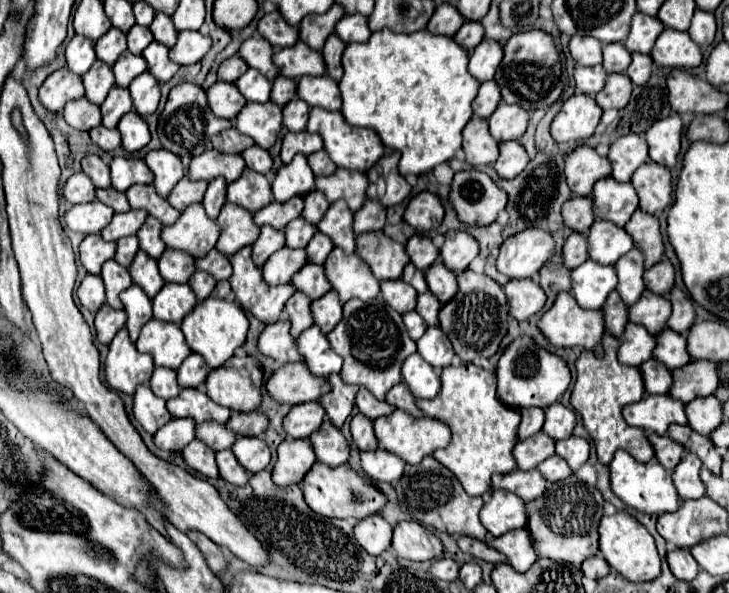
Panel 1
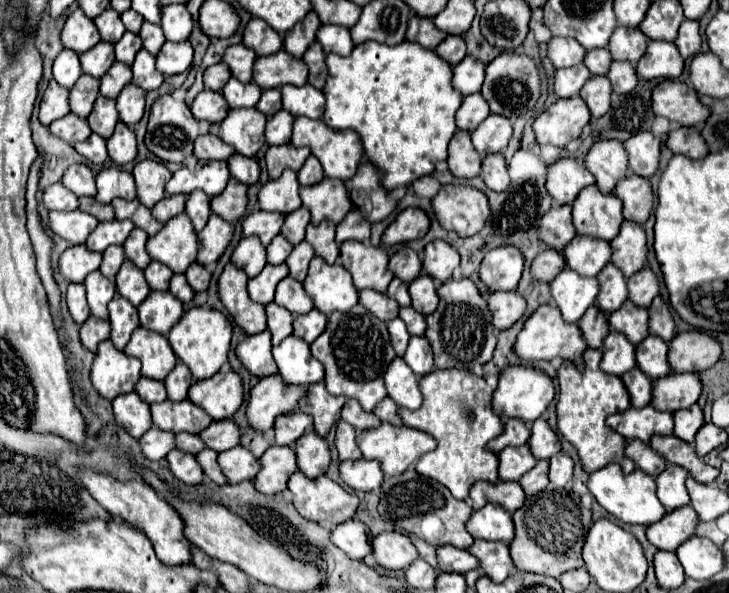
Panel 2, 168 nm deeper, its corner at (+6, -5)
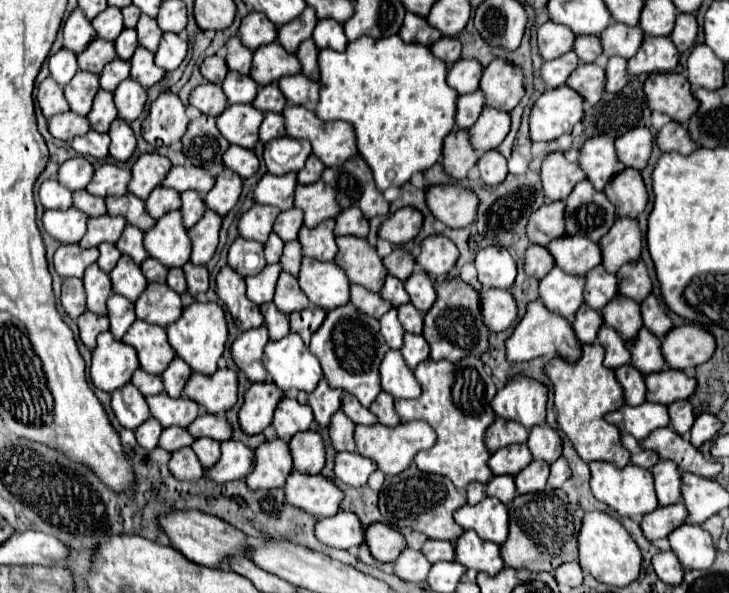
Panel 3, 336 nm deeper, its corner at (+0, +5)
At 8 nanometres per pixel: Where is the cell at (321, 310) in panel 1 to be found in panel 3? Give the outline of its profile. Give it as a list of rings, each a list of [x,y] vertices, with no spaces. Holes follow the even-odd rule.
[[[308,306],[306,310],[290,314],[290,330],[298,334],[304,340],[304,344],[310,344],[310,336],[320,328],[324,318],[326,318],[326,310]]]

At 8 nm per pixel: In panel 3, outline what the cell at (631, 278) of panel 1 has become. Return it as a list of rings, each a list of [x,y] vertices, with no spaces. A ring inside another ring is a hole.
[[[602,266],[590,270],[590,274],[586,274],[584,278],[586,278],[584,302],[594,310],[602,310],[618,294],[616,276],[606,272]]]

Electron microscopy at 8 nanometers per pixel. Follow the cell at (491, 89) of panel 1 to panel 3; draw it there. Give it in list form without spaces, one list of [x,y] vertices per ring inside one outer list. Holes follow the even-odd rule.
[[[480,90],[460,96],[456,106],[456,128],[468,130],[478,120],[482,108],[484,108],[484,94]]]

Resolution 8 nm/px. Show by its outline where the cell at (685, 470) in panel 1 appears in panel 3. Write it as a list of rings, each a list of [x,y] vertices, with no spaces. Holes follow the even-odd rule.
[[[660,460],[654,468],[652,468],[652,476],[654,476],[654,486],[656,486],[656,496],[660,506],[668,506],[674,504],[682,498],[680,494],[680,470],[674,462],[670,460]]]

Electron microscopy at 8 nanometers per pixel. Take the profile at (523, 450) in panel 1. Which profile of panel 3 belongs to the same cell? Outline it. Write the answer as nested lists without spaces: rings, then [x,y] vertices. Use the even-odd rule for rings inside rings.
[[[512,444],[506,448],[500,448],[498,452],[494,452],[488,460],[490,470],[494,476],[498,474],[508,474],[508,476],[516,476],[520,470],[524,470],[528,464],[532,462],[532,454],[528,450],[526,444]]]

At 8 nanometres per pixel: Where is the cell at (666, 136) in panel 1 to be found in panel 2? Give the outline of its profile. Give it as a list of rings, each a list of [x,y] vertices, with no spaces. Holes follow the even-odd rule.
[[[638,132],[638,136],[632,136],[624,142],[624,148],[630,156],[630,170],[638,176],[650,178],[656,174],[660,164],[660,148],[664,140],[654,136],[652,132]]]

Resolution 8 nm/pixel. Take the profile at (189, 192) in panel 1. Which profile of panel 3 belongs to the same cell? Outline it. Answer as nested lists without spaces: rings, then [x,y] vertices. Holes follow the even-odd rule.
[[[158,186],[150,192],[148,200],[146,200],[146,212],[158,220],[160,216],[172,212],[172,210],[178,210],[180,208],[180,194],[176,190],[170,190],[170,188],[164,188],[164,186]]]

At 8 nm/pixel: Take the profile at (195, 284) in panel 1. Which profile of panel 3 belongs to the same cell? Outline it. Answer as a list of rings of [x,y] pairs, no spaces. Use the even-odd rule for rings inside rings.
[[[170,268],[170,270],[168,270],[168,280],[166,280],[166,284],[168,284],[172,290],[176,290],[178,294],[186,292],[186,280],[184,280],[182,268]]]

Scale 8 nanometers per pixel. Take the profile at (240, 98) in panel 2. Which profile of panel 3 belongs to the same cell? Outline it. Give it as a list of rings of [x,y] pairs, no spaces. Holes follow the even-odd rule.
[[[228,72],[222,90],[228,98],[228,104],[250,104],[258,94],[258,86],[250,76],[242,76],[234,72]]]

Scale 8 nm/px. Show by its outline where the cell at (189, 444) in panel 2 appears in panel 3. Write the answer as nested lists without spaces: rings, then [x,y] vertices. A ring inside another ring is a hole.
[[[170,426],[170,428],[164,428],[162,434],[160,434],[160,440],[158,440],[158,446],[168,450],[168,452],[176,452],[184,446],[190,446],[194,442],[194,438],[190,436],[190,432],[186,428],[178,428],[178,426]]]

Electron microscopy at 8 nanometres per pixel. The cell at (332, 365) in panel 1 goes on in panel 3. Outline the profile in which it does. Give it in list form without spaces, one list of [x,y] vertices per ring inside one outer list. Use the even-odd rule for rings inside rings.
[[[288,334],[278,342],[268,342],[262,364],[266,366],[270,380],[284,392],[312,392],[322,378],[318,358],[310,354],[308,346],[302,342],[302,338],[298,338],[298,334]]]

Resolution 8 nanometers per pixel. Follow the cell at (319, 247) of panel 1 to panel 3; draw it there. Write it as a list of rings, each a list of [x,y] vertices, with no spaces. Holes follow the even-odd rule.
[[[294,240],[294,242],[288,242],[284,246],[284,254],[280,258],[280,264],[282,264],[282,270],[290,272],[292,276],[298,274],[300,270],[300,260],[302,260],[302,254],[300,254],[300,242]]]

